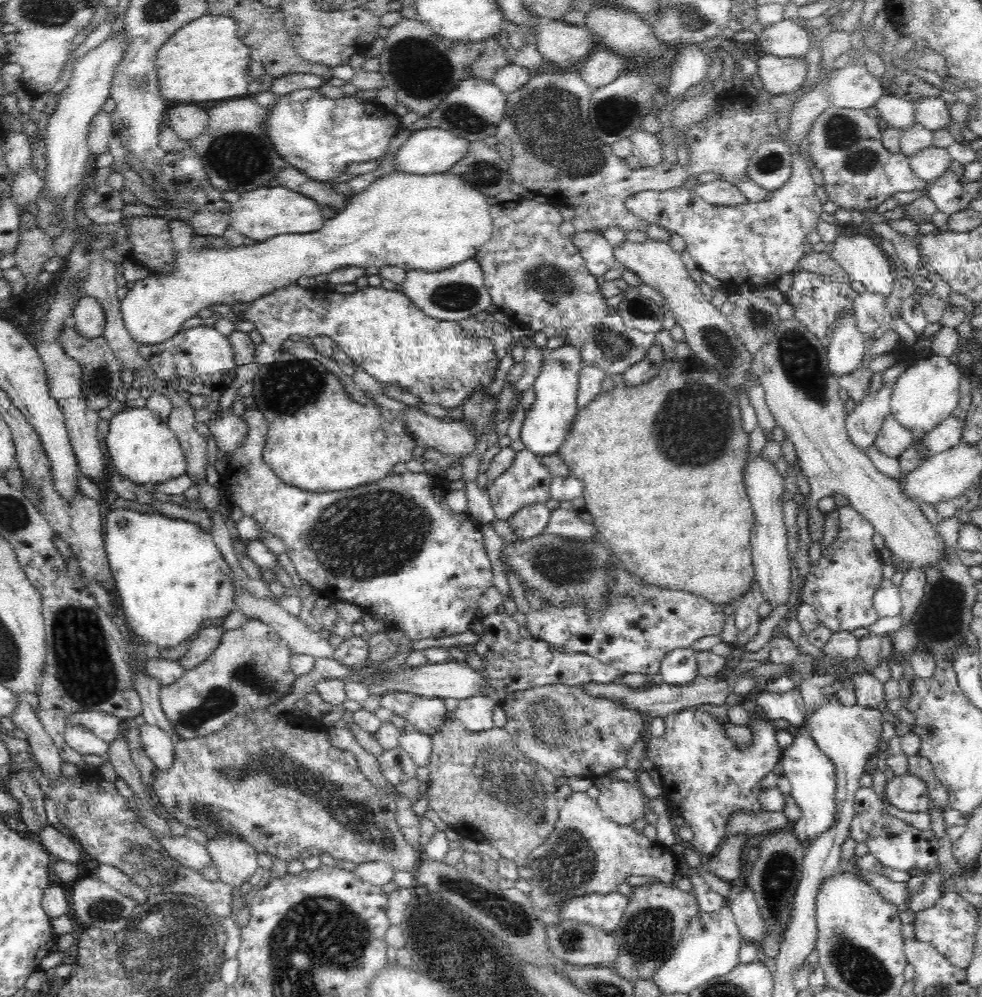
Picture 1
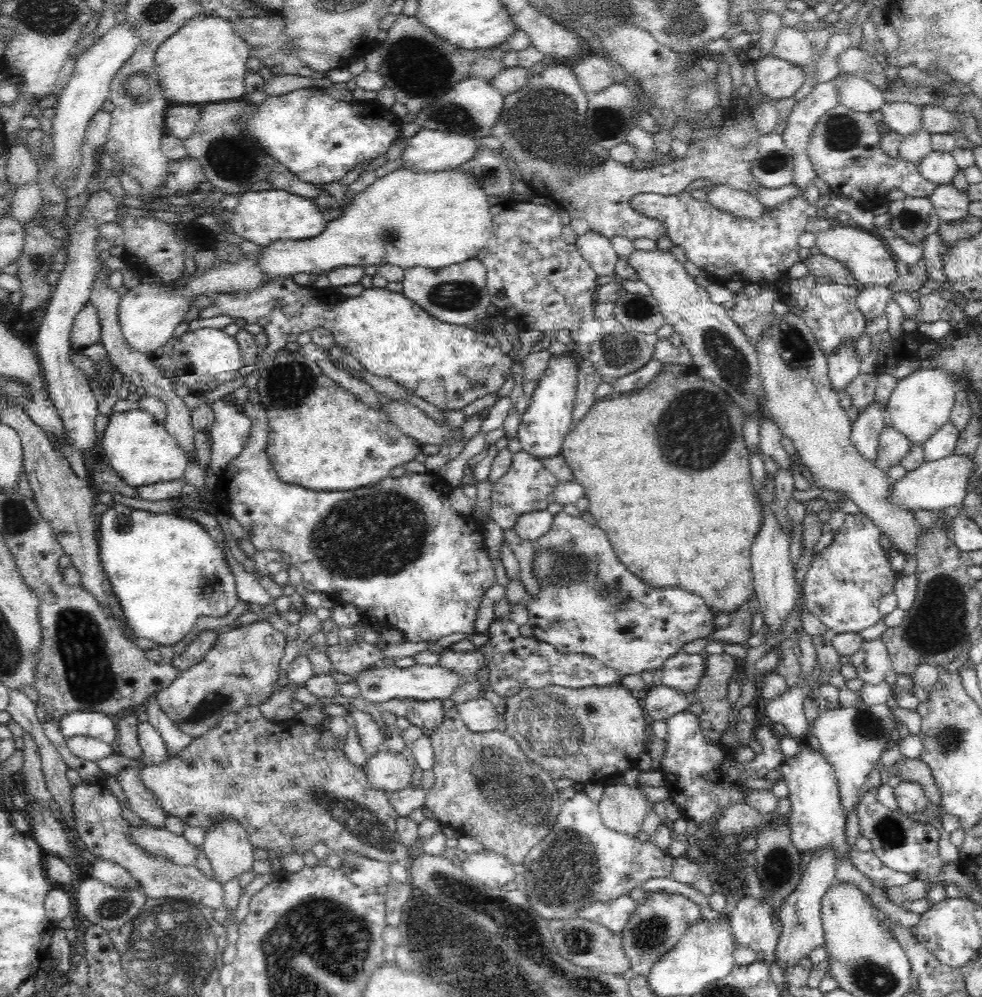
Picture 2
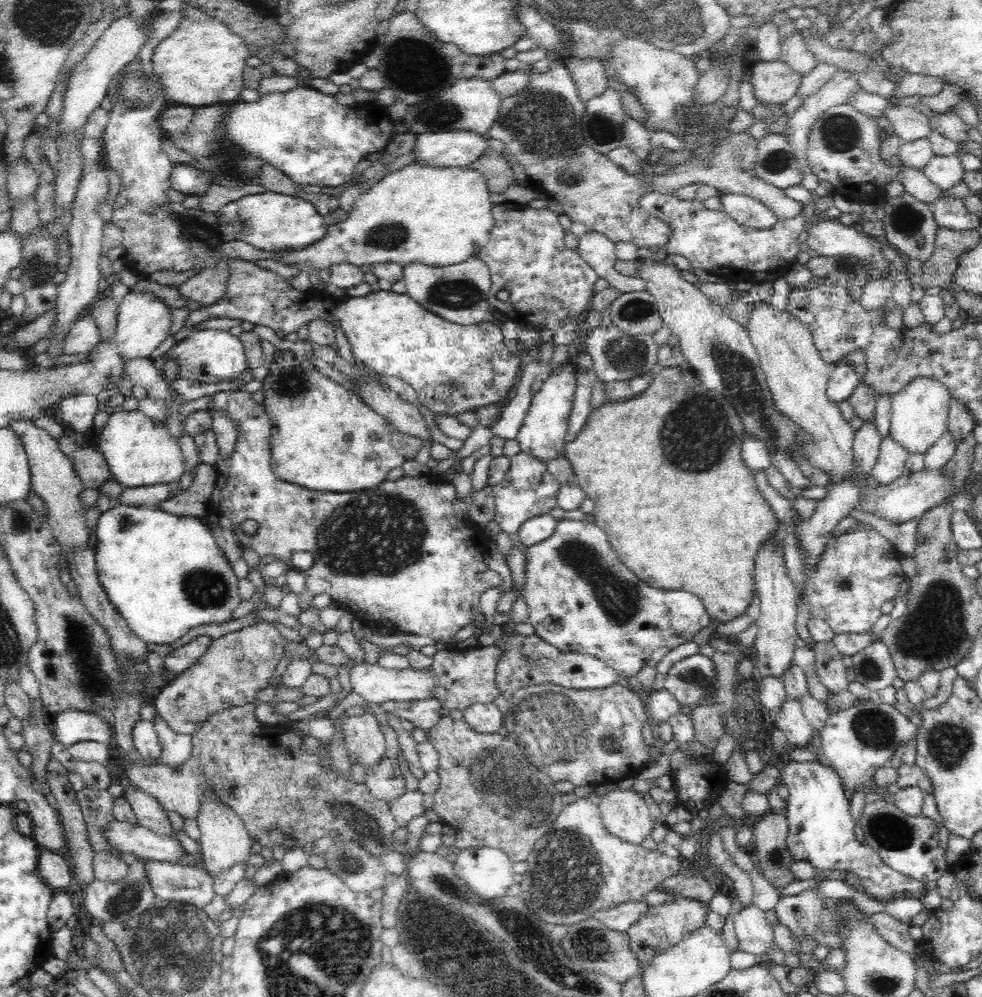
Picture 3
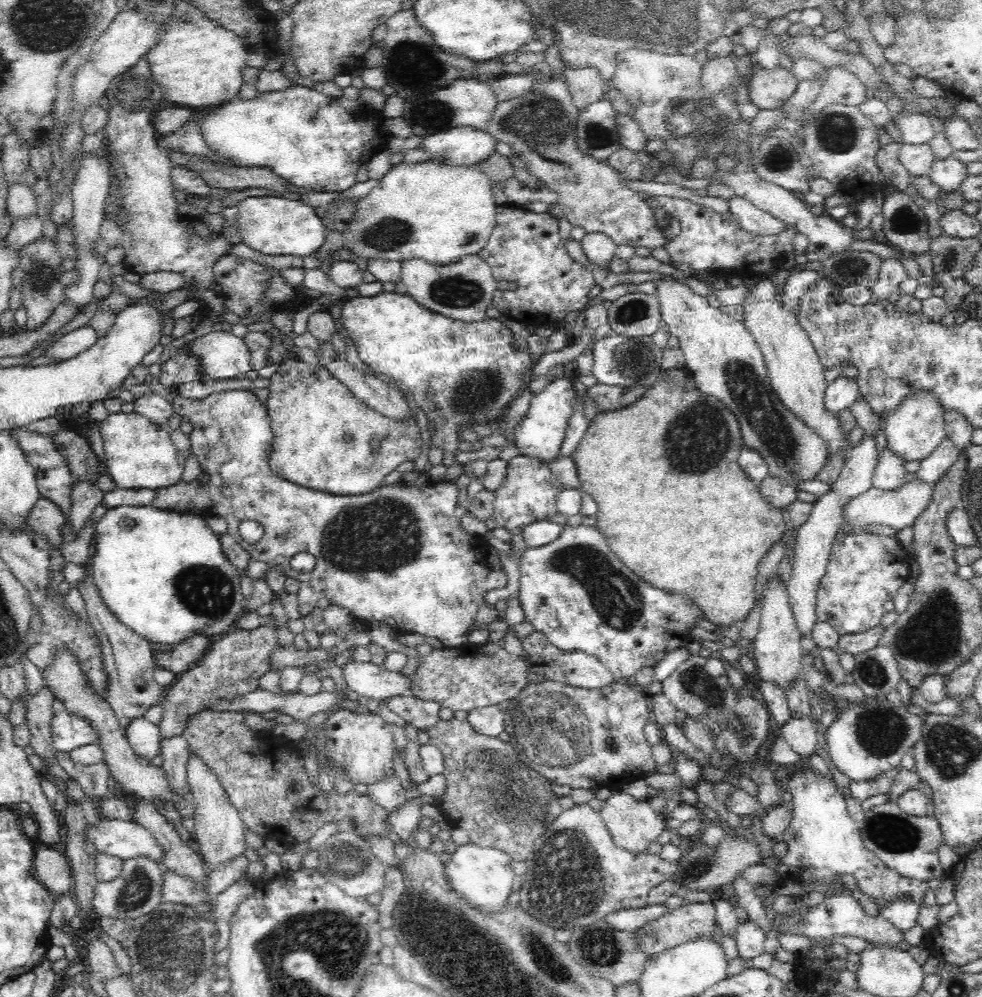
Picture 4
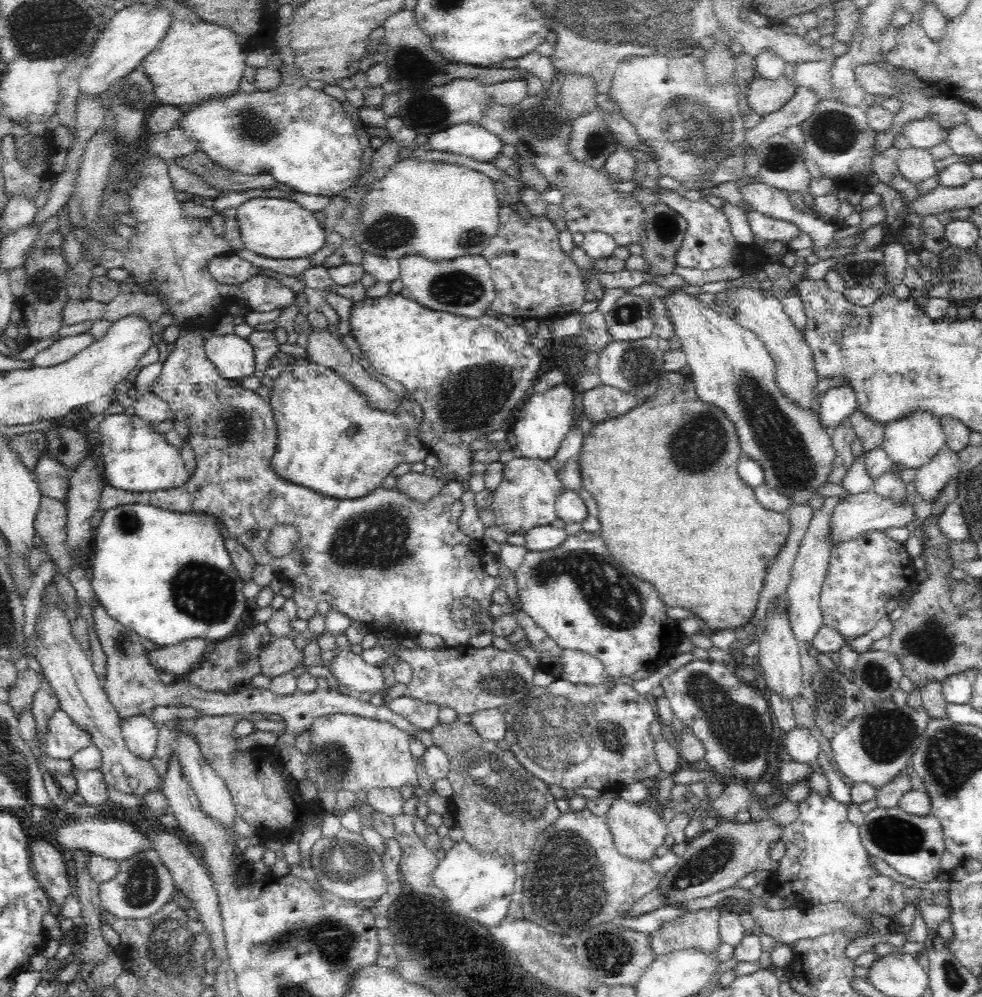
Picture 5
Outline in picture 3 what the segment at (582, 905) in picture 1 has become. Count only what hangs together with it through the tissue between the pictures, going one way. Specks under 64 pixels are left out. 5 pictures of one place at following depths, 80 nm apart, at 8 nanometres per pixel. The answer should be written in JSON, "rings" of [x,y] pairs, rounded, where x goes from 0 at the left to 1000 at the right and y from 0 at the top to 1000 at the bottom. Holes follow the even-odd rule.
{"rings":[[[654,904],[651,906],[631,906],[618,914],[607,914],[605,919],[621,933],[638,934],[649,923],[663,913],[663,909]]]}

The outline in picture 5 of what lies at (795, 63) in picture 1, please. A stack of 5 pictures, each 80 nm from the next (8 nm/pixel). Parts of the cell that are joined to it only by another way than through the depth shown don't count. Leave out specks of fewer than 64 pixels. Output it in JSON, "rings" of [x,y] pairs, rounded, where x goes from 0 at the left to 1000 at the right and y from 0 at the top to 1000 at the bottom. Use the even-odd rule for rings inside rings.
{"rings":[[[769,75],[763,84],[761,102],[767,112],[775,117],[782,116],[797,108],[810,96],[811,90],[807,80],[800,76],[784,81]]]}

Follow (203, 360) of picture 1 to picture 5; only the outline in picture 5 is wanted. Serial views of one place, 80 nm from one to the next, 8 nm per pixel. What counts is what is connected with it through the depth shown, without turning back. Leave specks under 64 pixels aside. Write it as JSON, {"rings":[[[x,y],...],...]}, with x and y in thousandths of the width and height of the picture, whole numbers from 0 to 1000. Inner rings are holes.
{"rings":[[[238,334],[216,336],[212,338],[208,349],[212,361],[230,380],[246,380],[260,372],[260,353],[248,338]]]}

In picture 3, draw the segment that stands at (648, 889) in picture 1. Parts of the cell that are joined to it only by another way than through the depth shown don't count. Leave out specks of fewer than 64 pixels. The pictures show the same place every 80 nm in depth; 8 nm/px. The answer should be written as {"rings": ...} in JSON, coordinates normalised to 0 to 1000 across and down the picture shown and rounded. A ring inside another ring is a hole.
{"rings":[[[689,898],[686,903],[675,908],[663,909],[663,913],[638,933],[642,953],[648,957],[653,972],[656,973],[666,959],[690,947],[703,935],[719,928],[720,909],[715,904]]]}

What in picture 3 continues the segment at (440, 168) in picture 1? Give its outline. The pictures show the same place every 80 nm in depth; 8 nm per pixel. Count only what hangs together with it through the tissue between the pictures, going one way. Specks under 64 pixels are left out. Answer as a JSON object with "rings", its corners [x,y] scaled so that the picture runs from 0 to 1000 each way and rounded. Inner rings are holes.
{"rings":[[[460,130],[458,132],[431,132],[426,135],[420,155],[422,155],[423,164],[443,165],[444,169],[464,169],[477,166],[481,162],[493,156],[498,149],[496,141],[497,136],[489,135],[478,130]]]}

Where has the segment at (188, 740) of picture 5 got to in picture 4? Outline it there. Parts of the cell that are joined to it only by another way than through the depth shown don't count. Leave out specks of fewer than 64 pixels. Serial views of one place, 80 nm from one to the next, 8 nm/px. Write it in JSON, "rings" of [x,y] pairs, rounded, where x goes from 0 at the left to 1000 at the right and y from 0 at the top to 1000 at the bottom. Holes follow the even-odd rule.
{"rings":[[[196,751],[189,764],[190,783],[199,802],[199,850],[207,861],[211,872],[234,866],[238,859],[248,857],[249,826],[244,820],[240,809],[232,802],[230,793],[226,790],[222,779],[201,759]]]}

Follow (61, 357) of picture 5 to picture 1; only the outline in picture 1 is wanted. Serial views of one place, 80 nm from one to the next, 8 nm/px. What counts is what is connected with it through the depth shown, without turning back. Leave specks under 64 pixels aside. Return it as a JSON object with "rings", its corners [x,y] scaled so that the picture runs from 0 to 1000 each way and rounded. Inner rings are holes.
{"rings":[[[86,295],[80,299],[73,318],[75,320],[75,332],[88,339],[98,339],[106,333],[108,327],[106,310],[96,298]]]}

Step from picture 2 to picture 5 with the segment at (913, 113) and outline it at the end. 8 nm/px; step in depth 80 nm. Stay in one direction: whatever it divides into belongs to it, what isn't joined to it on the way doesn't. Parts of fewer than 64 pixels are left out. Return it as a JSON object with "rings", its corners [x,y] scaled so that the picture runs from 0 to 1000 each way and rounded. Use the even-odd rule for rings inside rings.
{"rings":[[[947,119],[925,122],[918,131],[927,146],[941,150],[946,150],[957,142],[964,142],[967,134],[966,130]]]}

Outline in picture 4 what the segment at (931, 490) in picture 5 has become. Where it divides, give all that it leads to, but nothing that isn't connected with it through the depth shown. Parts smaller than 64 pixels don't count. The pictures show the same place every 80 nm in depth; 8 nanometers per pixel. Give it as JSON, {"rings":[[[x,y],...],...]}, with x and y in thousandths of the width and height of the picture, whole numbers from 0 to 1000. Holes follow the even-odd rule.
{"rings":[[[964,437],[947,457],[938,461],[937,469],[933,472],[933,477],[943,484],[952,485],[958,480],[958,477],[974,463],[979,451],[974,449]]]}

